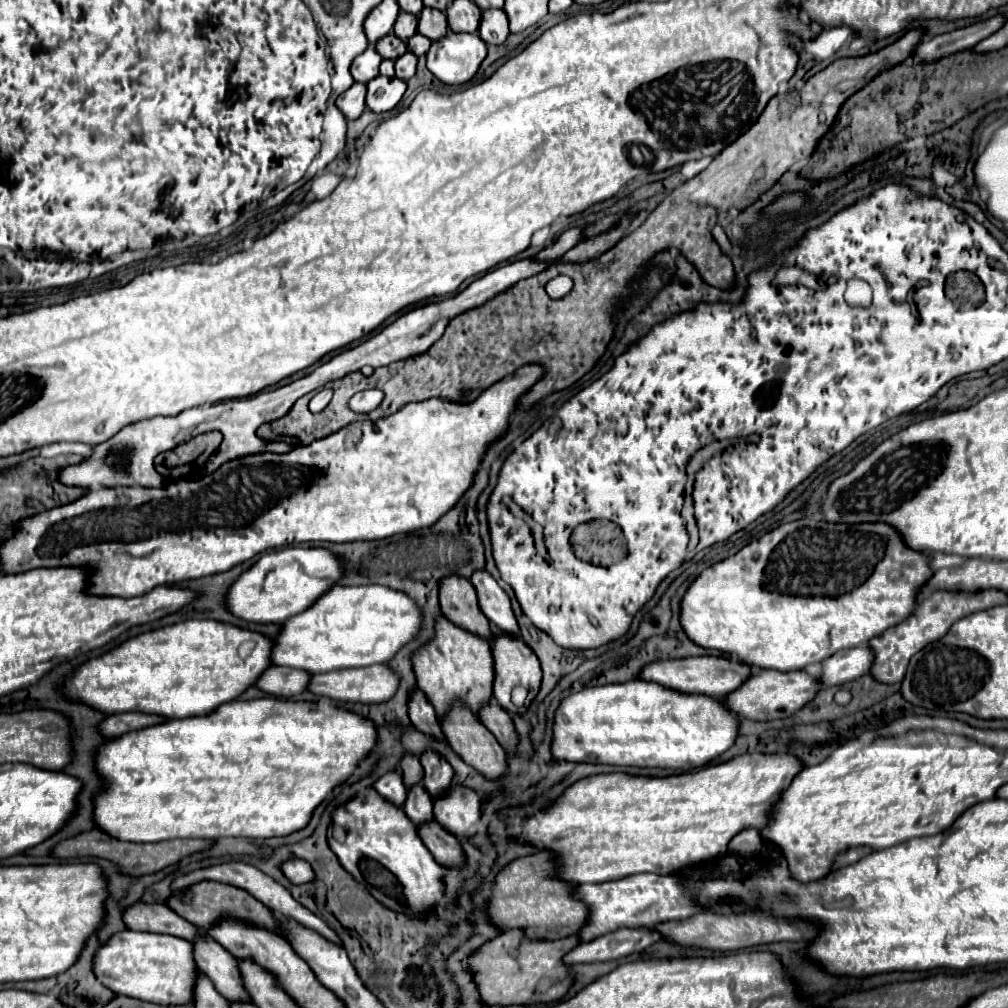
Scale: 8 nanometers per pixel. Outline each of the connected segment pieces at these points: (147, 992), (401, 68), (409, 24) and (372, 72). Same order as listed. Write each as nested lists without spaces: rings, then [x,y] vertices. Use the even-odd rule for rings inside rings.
[[[122,930],[112,934],[94,954],[94,976],[114,994],[154,1002],[162,1006],[192,1004],[192,988],[196,982],[196,962],[192,958],[192,944],[188,940]]]
[[[406,52],[396,60],[396,76],[400,80],[410,80],[416,74],[416,62],[418,58],[412,52]]]
[[[400,12],[398,14],[398,20],[394,24],[394,34],[400,38],[400,40],[408,40],[412,34],[416,34],[416,26],[418,26],[418,20],[416,16],[408,14],[408,12]]]
[[[368,46],[366,52],[362,52],[354,62],[352,62],[352,78],[356,82],[368,82],[378,76],[378,66],[382,62],[382,56],[374,50],[374,46]]]

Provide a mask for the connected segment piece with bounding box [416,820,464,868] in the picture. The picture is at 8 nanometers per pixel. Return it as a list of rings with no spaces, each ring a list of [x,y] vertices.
[[[432,820],[428,824],[420,824],[420,828],[416,828],[416,830],[418,830],[420,840],[432,852],[432,856],[438,864],[448,866],[448,868],[462,864],[462,860],[464,860],[462,846],[458,844],[456,836],[452,836],[448,830],[440,828],[440,824],[436,824],[436,820]]]

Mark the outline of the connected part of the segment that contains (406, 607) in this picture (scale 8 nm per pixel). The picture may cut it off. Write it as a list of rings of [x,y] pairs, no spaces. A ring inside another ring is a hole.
[[[334,586],[316,604],[290,616],[270,652],[274,666],[306,670],[308,674],[340,668],[362,668],[388,662],[420,630],[420,610],[404,594],[386,586]]]

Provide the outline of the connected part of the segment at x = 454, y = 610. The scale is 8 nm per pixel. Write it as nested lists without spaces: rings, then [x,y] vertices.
[[[450,574],[448,580],[440,580],[440,610],[454,624],[492,640],[492,628],[488,618],[480,612],[476,590],[462,576]]]

